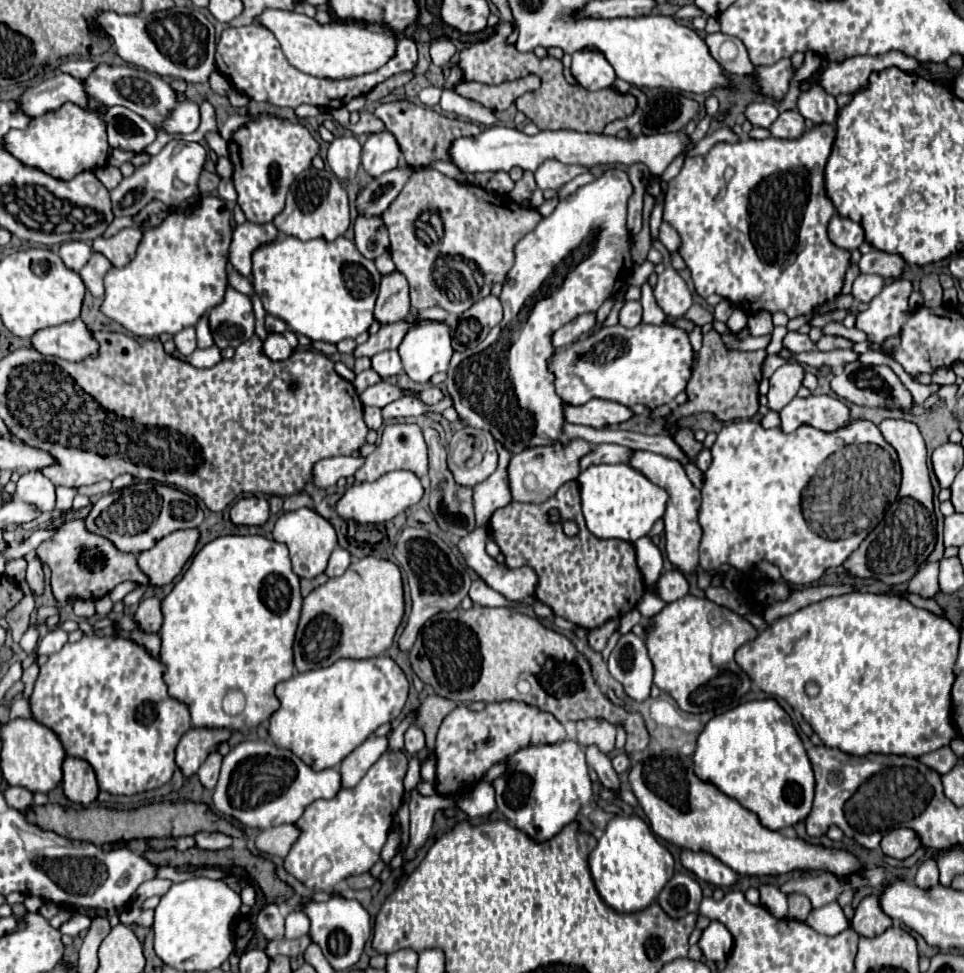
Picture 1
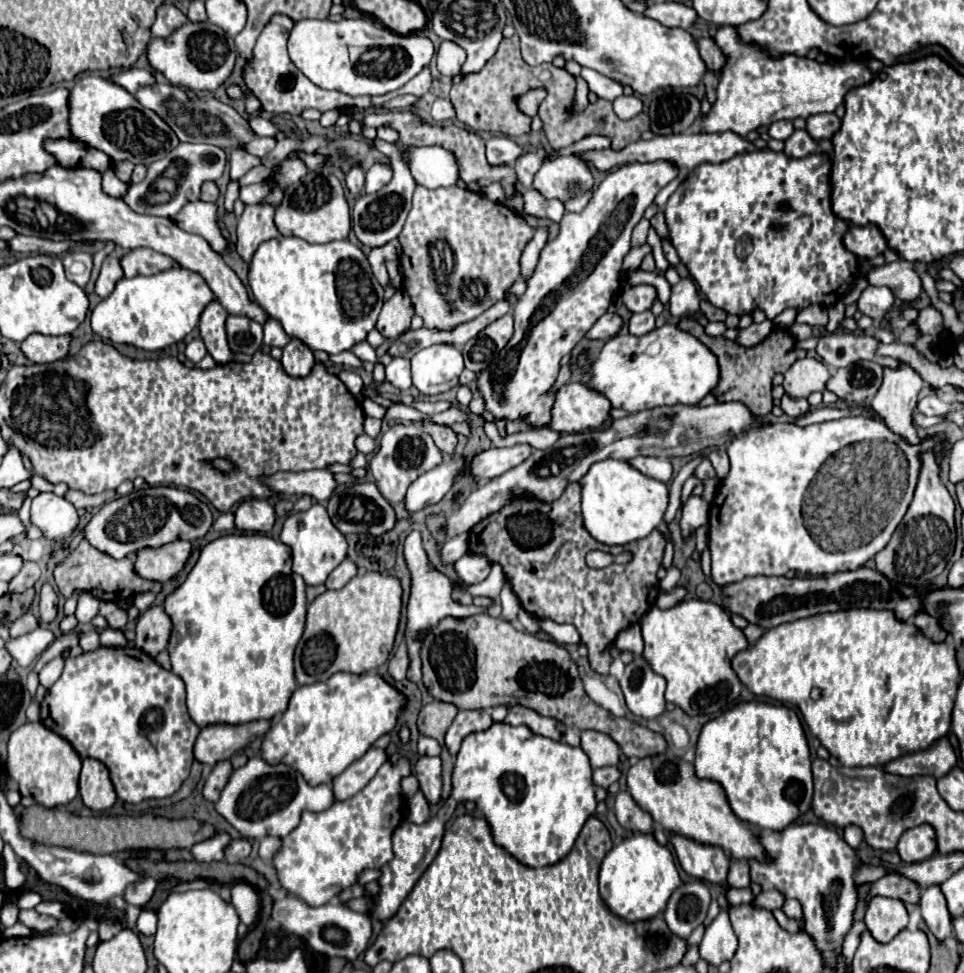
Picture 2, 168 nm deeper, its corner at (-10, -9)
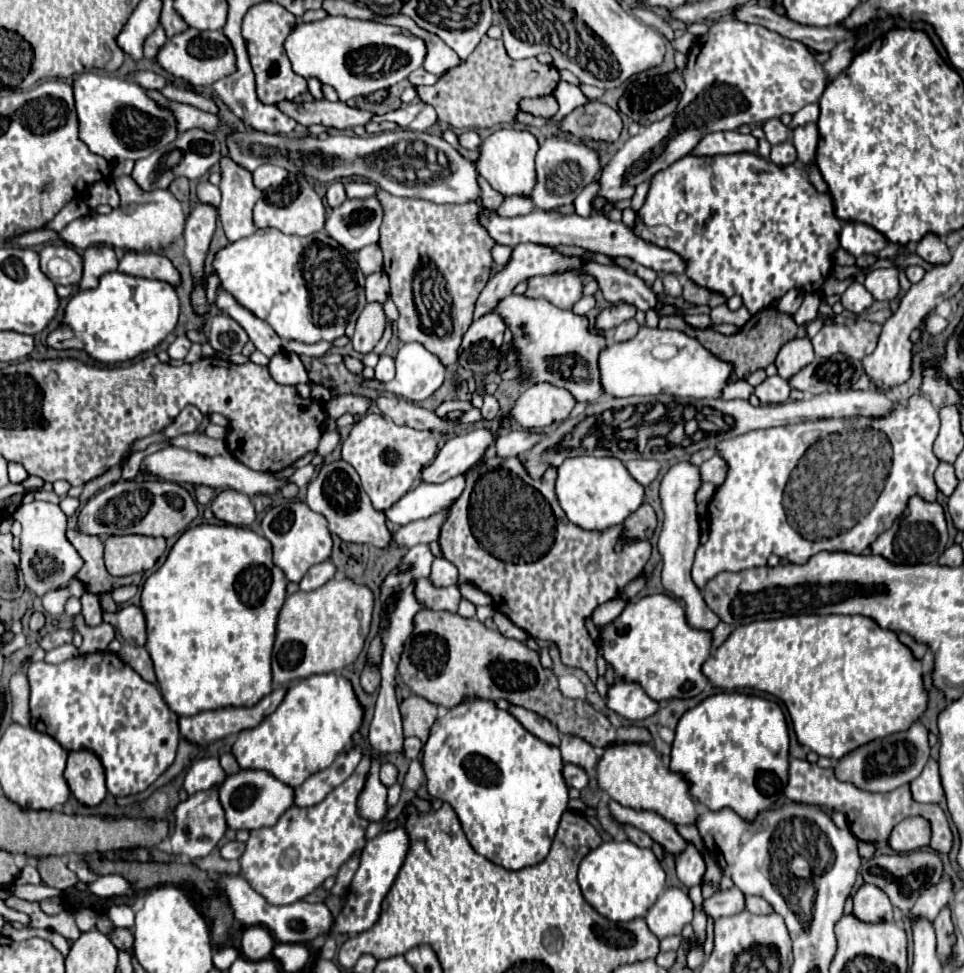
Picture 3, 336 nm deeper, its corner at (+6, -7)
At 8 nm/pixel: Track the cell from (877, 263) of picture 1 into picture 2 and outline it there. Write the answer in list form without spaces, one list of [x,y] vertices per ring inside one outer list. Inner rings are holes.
[[[894,261],[894,263],[886,263],[882,267],[872,269],[868,275],[868,283],[884,285],[884,287],[892,289],[894,297],[898,297],[900,301],[906,301],[906,303],[914,301],[922,291],[920,275],[914,271],[912,265],[908,265],[904,261]]]

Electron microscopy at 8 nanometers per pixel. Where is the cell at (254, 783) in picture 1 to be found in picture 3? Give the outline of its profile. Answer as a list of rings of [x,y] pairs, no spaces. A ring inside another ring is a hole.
[[[244,769],[236,775],[228,775],[228,779],[220,785],[220,803],[226,811],[226,821],[228,827],[238,831],[238,829],[260,829],[274,825],[284,813],[284,809],[292,807],[292,787],[284,785],[282,781],[276,781],[270,773],[264,771],[254,771],[254,769]]]

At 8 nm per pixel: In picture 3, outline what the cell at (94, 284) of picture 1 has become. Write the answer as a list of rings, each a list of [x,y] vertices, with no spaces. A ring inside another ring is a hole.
[[[106,245],[88,247],[82,257],[84,257],[84,277],[80,281],[80,289],[94,289],[104,273],[118,269],[118,259],[112,247]]]

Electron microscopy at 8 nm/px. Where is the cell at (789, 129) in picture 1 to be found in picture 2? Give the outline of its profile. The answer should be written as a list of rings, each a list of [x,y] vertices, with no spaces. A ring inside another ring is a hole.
[[[796,129],[788,139],[786,139],[786,149],[784,153],[790,157],[806,157],[818,149],[816,141],[808,135],[806,129]]]

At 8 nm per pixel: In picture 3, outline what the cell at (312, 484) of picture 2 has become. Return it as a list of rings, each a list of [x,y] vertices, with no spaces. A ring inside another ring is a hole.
[[[166,447],[160,449],[152,455],[146,455],[140,463],[140,473],[142,475],[152,475],[158,477],[162,481],[174,481],[180,485],[208,485],[208,487],[218,487],[218,489],[234,489],[246,495],[272,495],[274,491],[278,491],[286,481],[274,479],[268,473],[256,473],[254,469],[248,469],[244,463],[236,461],[234,457],[202,457],[200,453],[194,451],[186,451],[186,449],[178,449],[178,447]]]

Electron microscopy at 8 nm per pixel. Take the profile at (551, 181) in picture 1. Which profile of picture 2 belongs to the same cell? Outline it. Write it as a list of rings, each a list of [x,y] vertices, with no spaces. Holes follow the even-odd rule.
[[[576,155],[558,157],[542,165],[532,187],[546,199],[560,199],[564,203],[592,189],[592,171]]]

